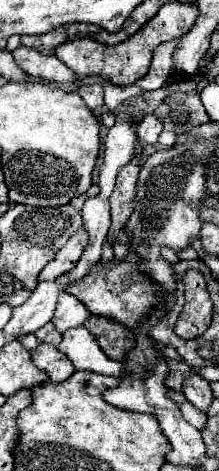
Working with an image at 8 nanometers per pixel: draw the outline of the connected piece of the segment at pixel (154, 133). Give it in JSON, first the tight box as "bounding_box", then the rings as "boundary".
{"bounding_box":[137,114,163,144],"boundary":[[[147,114],[137,124],[137,138],[141,142],[145,142],[145,144],[155,144],[159,134],[161,134],[161,130],[163,130],[161,120],[157,120],[157,116],[153,116],[153,114]]]}

